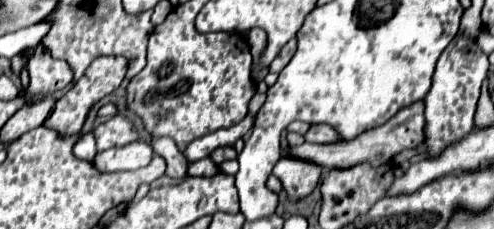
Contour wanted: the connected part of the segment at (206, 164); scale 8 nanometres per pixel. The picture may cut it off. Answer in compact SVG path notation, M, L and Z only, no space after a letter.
M210 157L203 158L194 163L190 163L188 166L187 174L189 176L214 176L219 173L220 169L211 160Z

